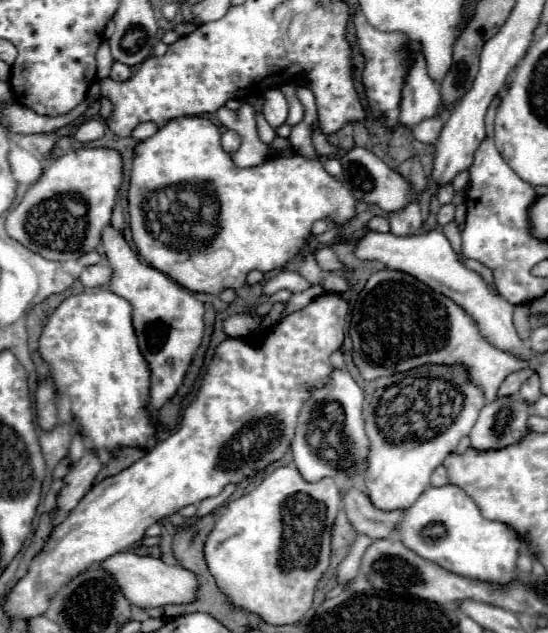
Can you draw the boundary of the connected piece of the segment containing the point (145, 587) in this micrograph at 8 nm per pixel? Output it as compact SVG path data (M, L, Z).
M119 551L117 555L105 559L99 567L105 569L115 579L115 583L121 587L121 593L129 599L129 603L141 609L163 607L171 603L189 603L195 597L197 579L191 571L185 571L179 565L167 565L161 559L155 559L149 555L141 557L131 551Z

